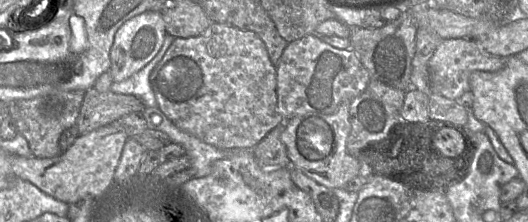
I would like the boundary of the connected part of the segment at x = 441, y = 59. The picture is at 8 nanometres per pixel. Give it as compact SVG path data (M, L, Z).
M446 39L442 40L429 61L429 76L431 93L445 98L457 100L470 90L469 76L474 71L497 72L501 70L506 59L495 56L481 48L475 40Z

